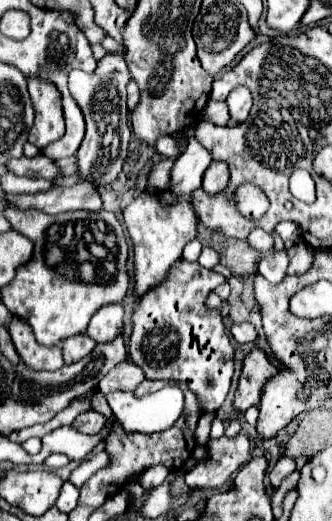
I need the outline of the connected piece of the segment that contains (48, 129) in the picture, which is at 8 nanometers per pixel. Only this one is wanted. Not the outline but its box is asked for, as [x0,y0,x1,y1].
[29,76,65,148]

